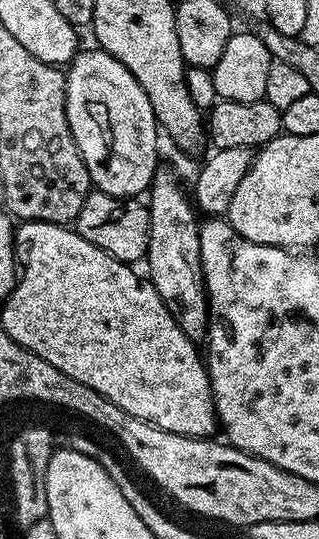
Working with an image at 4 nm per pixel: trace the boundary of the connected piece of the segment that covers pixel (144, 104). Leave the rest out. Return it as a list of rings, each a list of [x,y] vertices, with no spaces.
[[[80,50],[71,60],[65,71],[67,88],[65,89],[65,113],[69,121],[69,129],[73,133],[73,141],[81,153],[87,166],[92,184],[118,199],[133,199],[142,196],[154,181],[155,167],[161,163],[159,157],[160,128],[155,121],[153,105],[149,105],[149,97],[141,85],[137,85],[137,77],[117,61],[107,51]]]

